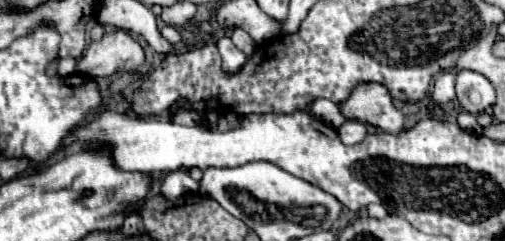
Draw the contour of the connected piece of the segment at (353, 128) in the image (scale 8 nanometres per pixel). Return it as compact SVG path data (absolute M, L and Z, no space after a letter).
M347 120L341 128L339 128L339 138L345 146L353 146L363 142L367 136L367 126L359 120Z

